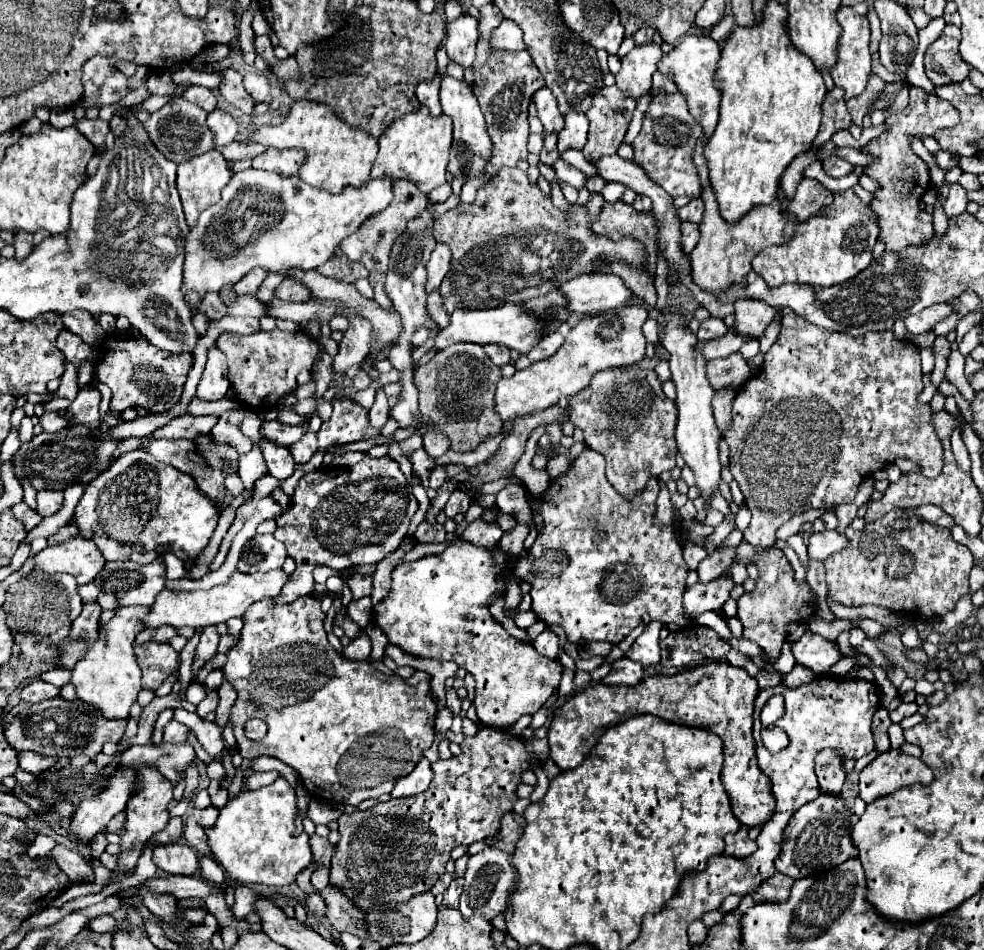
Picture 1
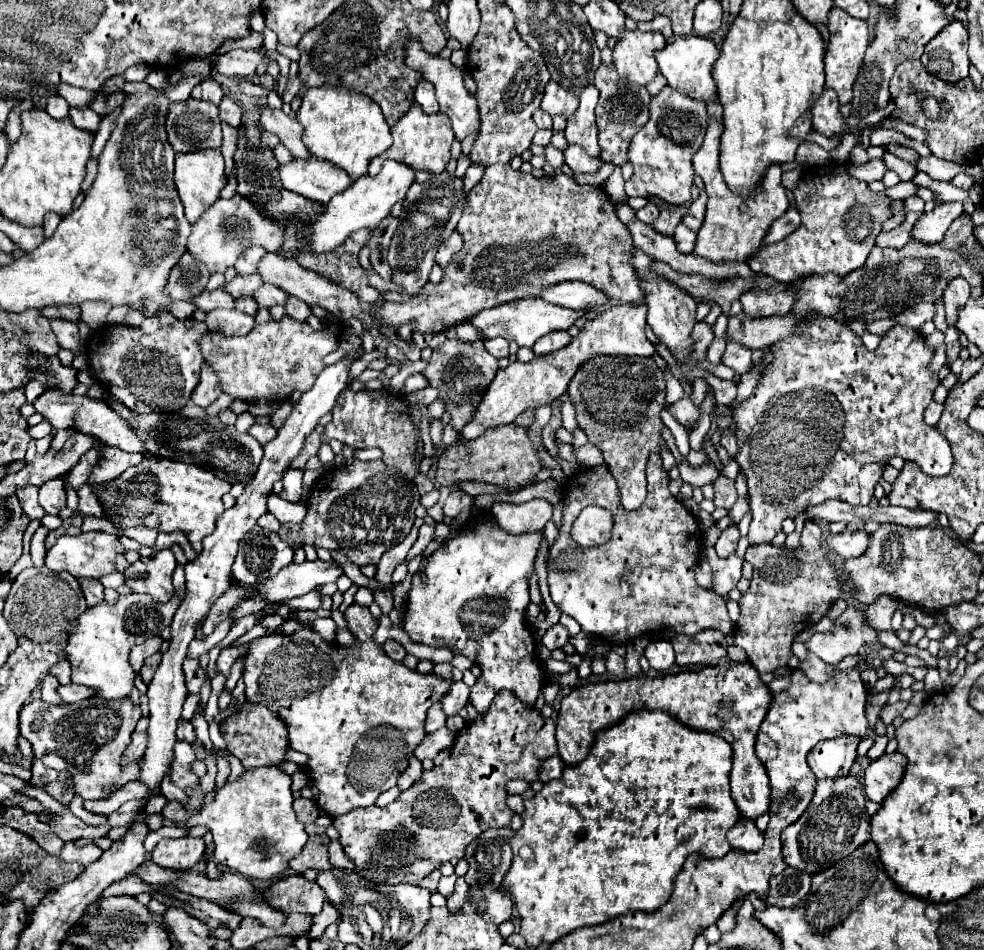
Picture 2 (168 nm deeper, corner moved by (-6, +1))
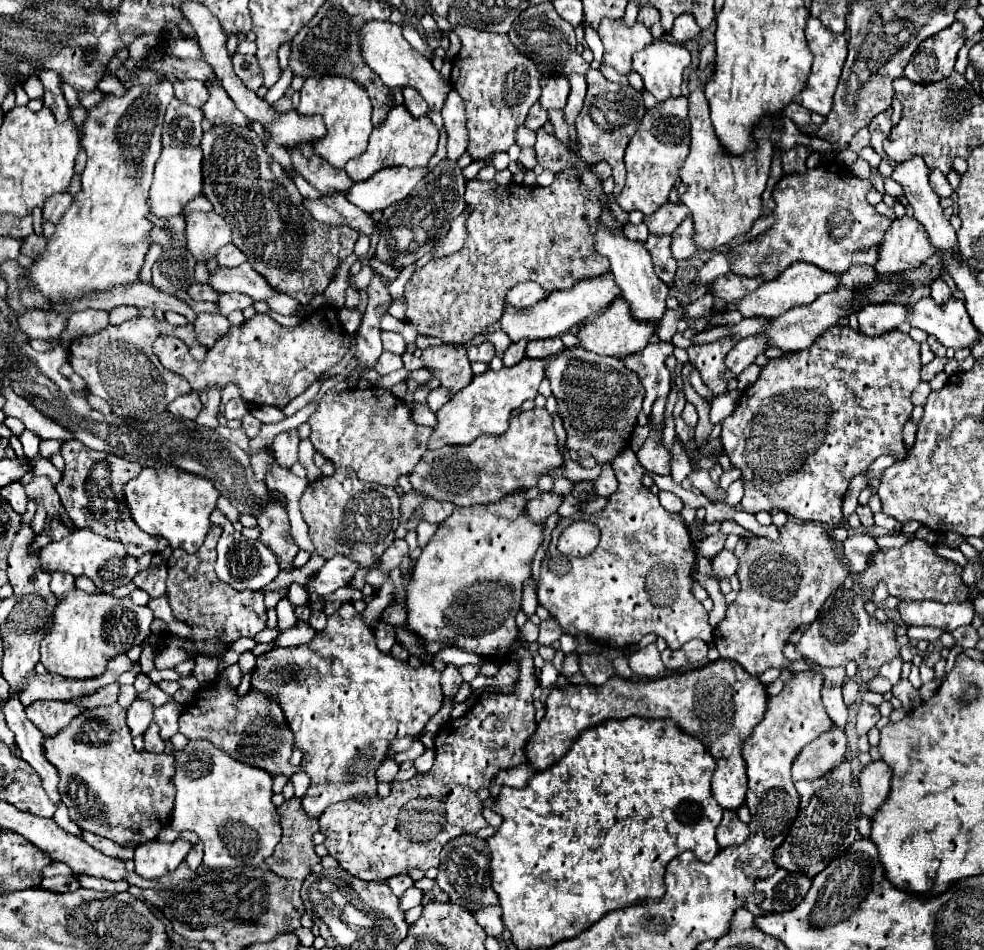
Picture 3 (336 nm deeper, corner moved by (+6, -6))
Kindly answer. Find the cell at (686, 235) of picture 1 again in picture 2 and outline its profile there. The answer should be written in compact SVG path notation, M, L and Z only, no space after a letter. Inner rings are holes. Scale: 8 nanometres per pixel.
M680 224L672 236L676 240L676 246L680 248L680 252L684 254L692 254L694 244L696 244L696 232L692 232L690 228L686 228L684 224Z

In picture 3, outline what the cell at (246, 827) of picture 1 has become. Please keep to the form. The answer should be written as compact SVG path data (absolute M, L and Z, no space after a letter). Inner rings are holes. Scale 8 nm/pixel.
M194 739L182 751L172 749L176 759L176 773L172 775L172 785L176 785L174 809L170 827L174 831L194 831L204 845L204 865L210 869L232 869L232 867L258 867L268 855L272 855L276 843L280 841L280 815L272 803L272 777L266 771L248 767L216 749L214 745Z

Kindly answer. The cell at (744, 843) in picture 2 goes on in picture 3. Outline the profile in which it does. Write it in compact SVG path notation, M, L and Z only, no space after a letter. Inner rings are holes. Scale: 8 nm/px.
M724 811L724 817L716 829L716 841L718 845L724 849L728 845L738 845L738 843L744 843L744 839L748 839L750 831L748 831L748 825L742 823L736 815L736 811Z

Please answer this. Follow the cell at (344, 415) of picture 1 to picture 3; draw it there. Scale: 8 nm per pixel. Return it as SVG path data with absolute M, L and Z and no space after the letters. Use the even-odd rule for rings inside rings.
M380 387L328 391L310 415L308 425L314 449L332 461L336 469L350 467L360 481L390 487L396 485L400 475L408 475L408 471L416 467L432 433L430 427L412 421L412 411L402 399Z

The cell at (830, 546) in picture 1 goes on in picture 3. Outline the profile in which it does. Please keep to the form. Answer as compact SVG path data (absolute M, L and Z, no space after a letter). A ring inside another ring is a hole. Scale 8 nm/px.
M852 535L842 543L844 561L852 567L854 573L864 573L868 561L878 551L876 541L870 535Z

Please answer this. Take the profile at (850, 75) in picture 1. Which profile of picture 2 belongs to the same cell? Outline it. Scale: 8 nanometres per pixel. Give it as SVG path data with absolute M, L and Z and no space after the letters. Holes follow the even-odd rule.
M832 8L828 18L828 32L830 44L826 52L826 88L834 88L838 92L840 104L848 104L852 100L852 86L856 82L856 74L860 72L860 64L864 62L864 54L872 42L868 22L852 18L840 8Z

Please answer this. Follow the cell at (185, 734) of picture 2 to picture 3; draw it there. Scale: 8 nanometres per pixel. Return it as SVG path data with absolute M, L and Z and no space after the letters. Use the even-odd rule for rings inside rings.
M168 701L162 707L154 709L154 721L160 725L160 735L162 739L170 739L174 733L178 733L178 717L182 713L182 705L176 701Z

